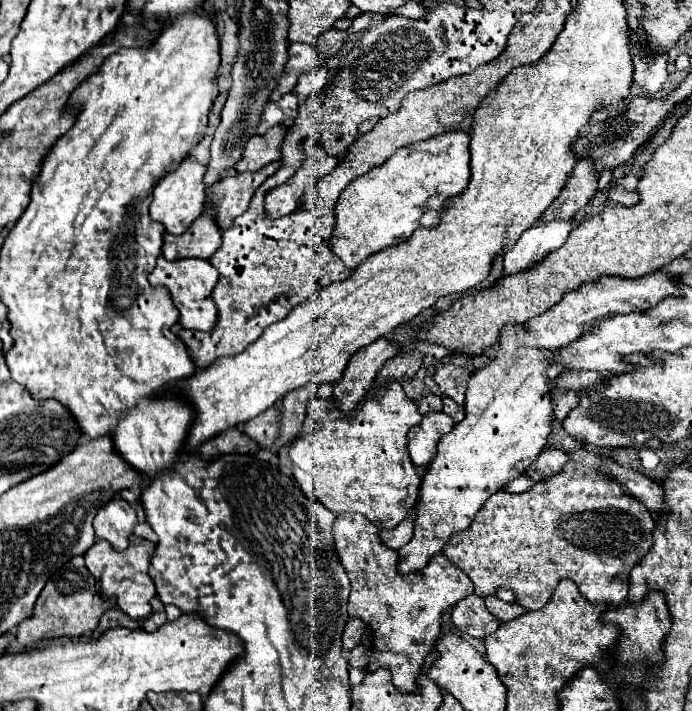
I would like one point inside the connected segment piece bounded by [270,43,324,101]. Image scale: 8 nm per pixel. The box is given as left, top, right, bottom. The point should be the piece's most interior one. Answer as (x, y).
(303, 58)

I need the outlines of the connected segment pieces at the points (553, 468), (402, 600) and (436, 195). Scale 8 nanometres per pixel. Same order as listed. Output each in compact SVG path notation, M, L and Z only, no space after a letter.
M544 449L538 455L538 459L532 463L532 467L526 469L526 475L530 475L534 481L548 479L548 475L558 473L566 461L568 461L566 453L562 453L558 449Z
M362 515L336 517L334 545L352 581L348 615L362 619L372 635L368 671L388 669L400 693L414 693L418 689L416 679L432 651L432 645L426 645L422 639L438 639L444 609L456 605L474 591L468 575L458 571L442 553L434 555L426 569L414 575L398 575L398 571L394 571L398 553L382 545L378 529Z
M444 133L398 149L386 163L356 177L334 207L336 227L330 249L348 269L356 269L368 255L404 241L418 227L438 227L446 203L458 197L470 179L470 135Z

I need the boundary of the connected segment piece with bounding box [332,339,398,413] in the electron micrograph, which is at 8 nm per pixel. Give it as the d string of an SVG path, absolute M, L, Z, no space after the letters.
M378 339L372 345L362 347L354 357L350 357L342 381L332 385L332 397L338 403L340 411L350 413L362 401L362 397L370 391L376 373L396 353L398 347L390 345L390 341L386 339Z

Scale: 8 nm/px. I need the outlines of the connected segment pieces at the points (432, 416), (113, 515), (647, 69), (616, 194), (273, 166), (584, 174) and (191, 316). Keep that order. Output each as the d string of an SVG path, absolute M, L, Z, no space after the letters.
M428 413L418 427L410 429L408 455L416 467L426 467L434 459L438 439L454 429L454 421L446 413Z
M122 497L110 499L104 507L98 509L94 517L94 531L100 539L106 539L116 551L124 551L128 547L128 539L136 525L134 507Z
M632 45L632 53L634 53L634 81L646 91L646 95L656 95L662 89L664 81L668 79L666 53L658 53L648 61L642 59L644 47Z
M612 185L612 187L608 187L606 193L608 193L608 197L610 197L613 202L620 203L627 207L635 205L640 199L637 192L630 192L624 189L624 187L620 187L620 185Z
M274 161L258 171L240 173L236 177L226 177L218 187L214 187L214 199L218 199L218 227L226 229L232 221L246 211L254 191L280 167L280 161Z
M580 159L562 193L550 203L540 221L568 221L572 215L576 215L580 207L584 207L596 195L598 179L599 174L594 163L590 159Z
M160 255L158 263L156 263L156 269L150 273L148 281L150 281L152 287L162 285L170 291L170 297L180 311L180 321L178 323L184 329L210 331L216 325L216 307L214 307L214 301L212 301L212 289L218 283L218 271L210 261L196 259L196 257L168 261Z

